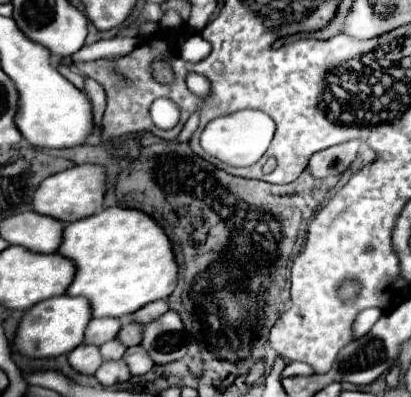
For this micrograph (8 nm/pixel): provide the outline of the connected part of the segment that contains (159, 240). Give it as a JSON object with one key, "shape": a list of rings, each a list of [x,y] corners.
{"shape":[[[109,207],[65,225],[63,241],[55,253],[71,259],[77,269],[65,295],[85,297],[93,309],[93,319],[127,317],[151,301],[167,299],[177,285],[171,241],[153,219],[135,209]]]}

